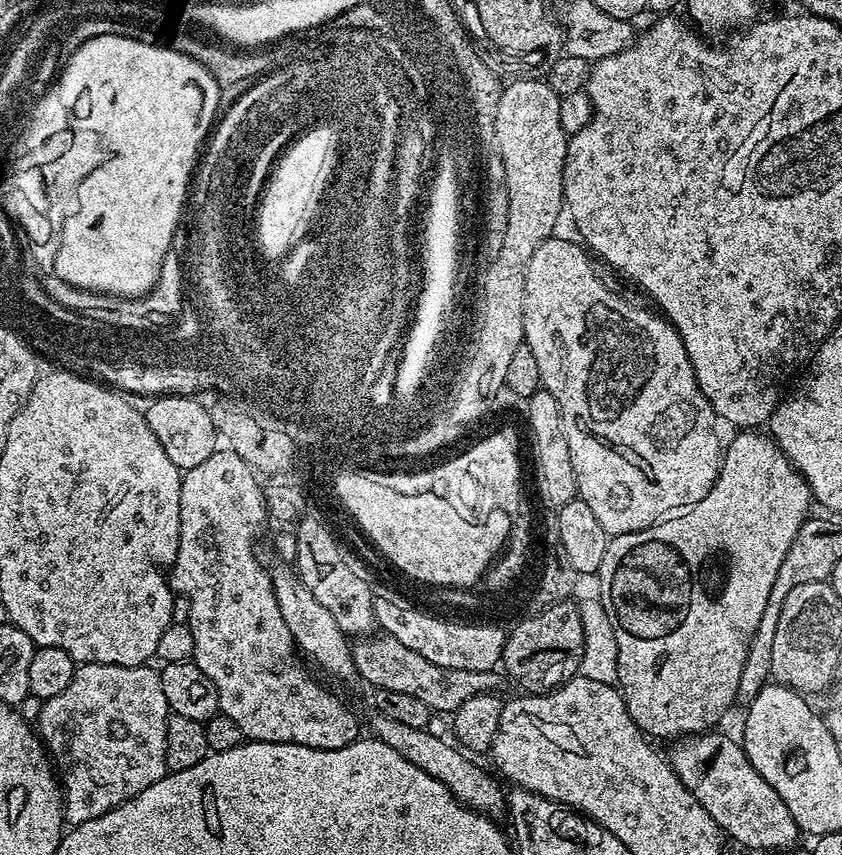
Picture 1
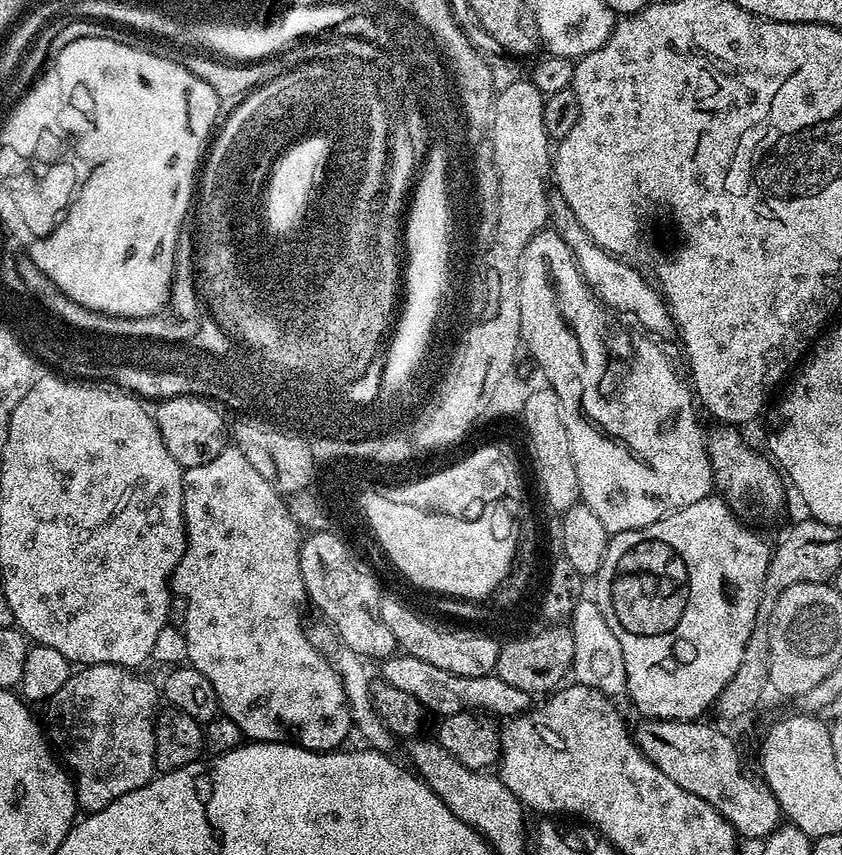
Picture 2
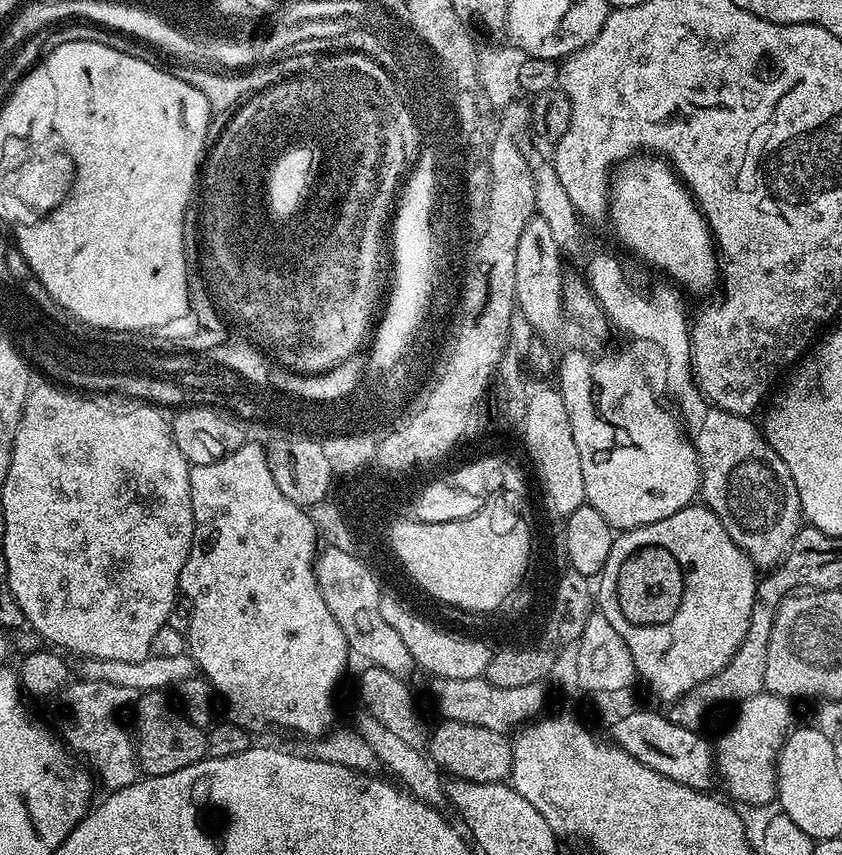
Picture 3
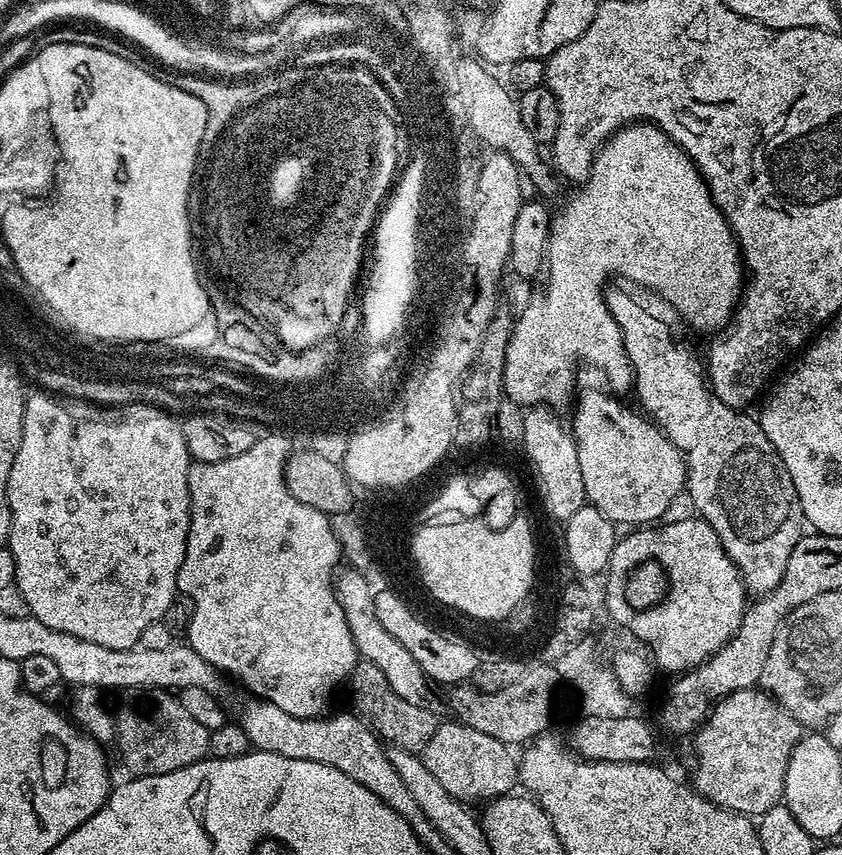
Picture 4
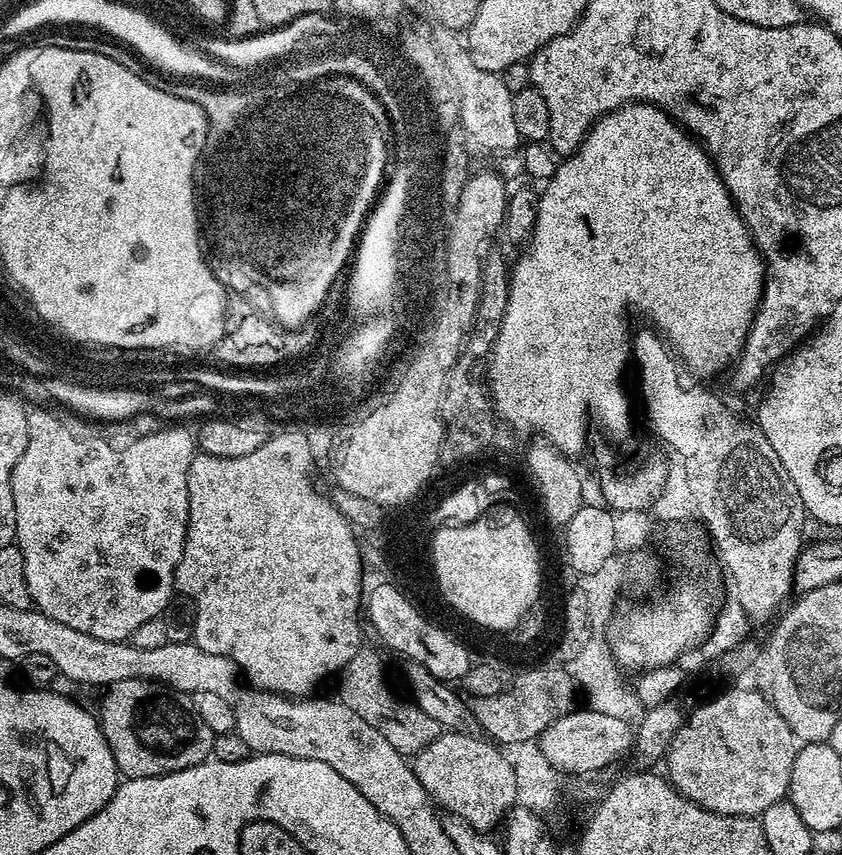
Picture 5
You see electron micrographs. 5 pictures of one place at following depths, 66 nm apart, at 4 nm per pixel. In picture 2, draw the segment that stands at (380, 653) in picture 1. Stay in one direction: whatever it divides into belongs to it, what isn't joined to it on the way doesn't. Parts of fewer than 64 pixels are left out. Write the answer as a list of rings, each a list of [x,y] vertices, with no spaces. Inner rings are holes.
[[[393,654],[387,657],[379,668],[379,679],[386,681],[390,686],[398,686],[398,690],[406,690],[406,694],[410,694],[420,703],[421,709],[429,713],[437,712],[437,717],[440,718],[459,712],[479,712],[493,718],[511,718],[529,711],[530,708],[529,693],[509,686],[495,674],[466,678],[462,674],[450,674],[450,670],[441,670],[439,666],[430,666],[430,662],[422,662],[422,658],[407,654]]]

